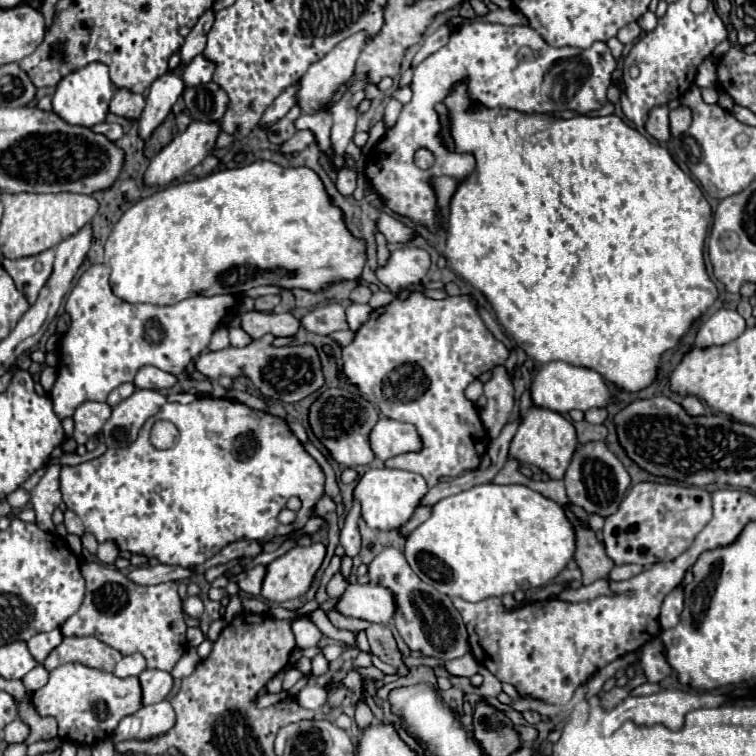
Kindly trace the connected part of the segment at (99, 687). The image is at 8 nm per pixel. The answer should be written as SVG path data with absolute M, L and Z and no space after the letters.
M63 664L49 674L49 682L31 694L39 716L53 716L59 722L59 738L91 746L111 736L121 718L141 708L141 686L135 676L117 678L115 674L87 668L83 664Z

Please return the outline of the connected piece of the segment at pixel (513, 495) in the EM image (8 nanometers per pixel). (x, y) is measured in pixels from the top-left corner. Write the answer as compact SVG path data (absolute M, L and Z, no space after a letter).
M491 482L439 500L431 508L429 520L417 526L405 542L405 558L423 582L447 596L459 596L467 602L481 602L491 596L545 586L567 566L573 558L573 550L575 532L557 502L521 484L499 486Z

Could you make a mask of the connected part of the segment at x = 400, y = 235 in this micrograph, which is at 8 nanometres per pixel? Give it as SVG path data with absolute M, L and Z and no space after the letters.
M381 214L381 218L375 224L375 230L381 232L387 242L407 242L413 236L413 230L407 228L403 222L399 222L397 218L389 216L389 214Z

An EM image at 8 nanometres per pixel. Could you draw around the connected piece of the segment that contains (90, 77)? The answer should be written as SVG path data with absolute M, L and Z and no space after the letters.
M91 62L71 74L67 74L53 94L53 112L63 118L67 124L79 124L93 128L95 124L103 122L109 112L109 100L113 96L113 82L109 78L107 66L101 62Z

